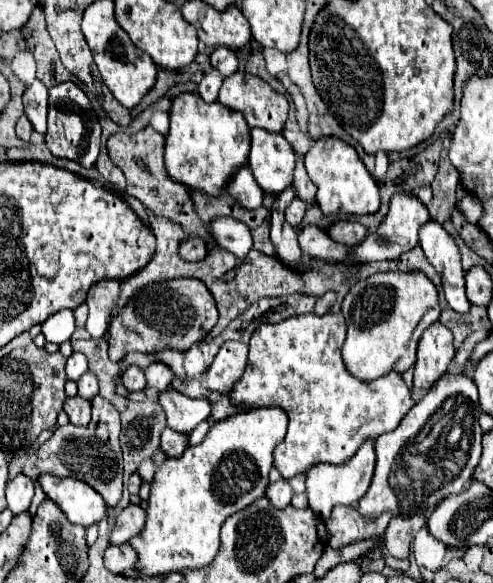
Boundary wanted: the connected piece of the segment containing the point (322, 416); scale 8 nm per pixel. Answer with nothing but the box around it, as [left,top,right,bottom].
[228,312,414,480]

